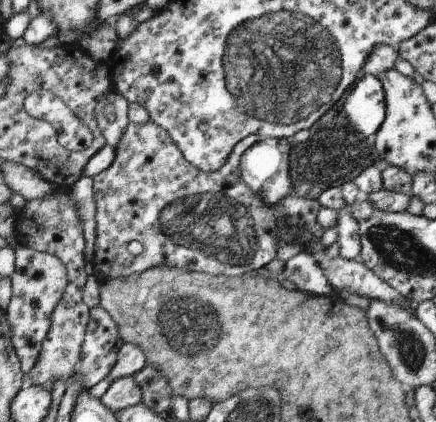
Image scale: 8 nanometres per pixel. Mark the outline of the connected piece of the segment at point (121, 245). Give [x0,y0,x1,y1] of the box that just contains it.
[91,120,276,282]

